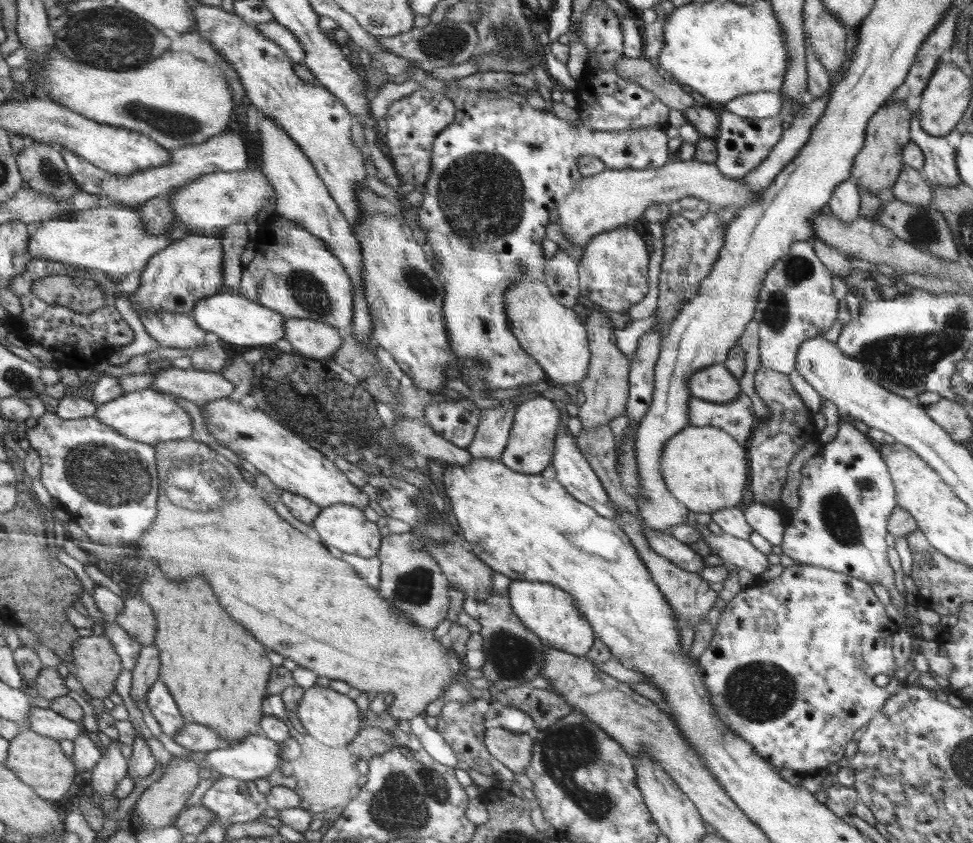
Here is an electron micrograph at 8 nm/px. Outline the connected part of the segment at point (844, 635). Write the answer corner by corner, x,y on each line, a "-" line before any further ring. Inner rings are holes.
796,563
786,567
780,576
766,582
766,586
754,584
752,587
747,587
747,590
738,592
727,602
720,613
720,620
710,646
698,658
697,667
701,672
702,682
709,692
710,704
714,707
715,713
732,732
740,735
753,746
754,754
758,754
758,758
765,759
778,771
788,769
813,774
828,768
833,763
838,763
845,756
846,745
852,740
854,732
860,730
862,726
867,726
896,692
899,682
894,678
892,636
899,631
898,628
888,628
890,624
892,622
884,612
884,604
878,600
876,593
872,592
869,583
854,578
853,575
842,574
841,571
830,570
823,566
-
876,674
888,676
889,683
886,686
876,686
874,683

